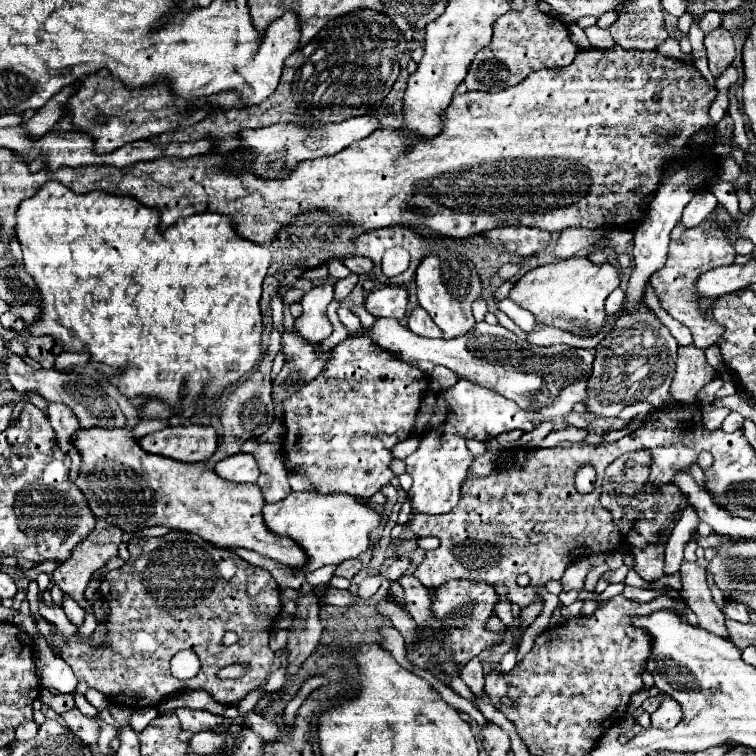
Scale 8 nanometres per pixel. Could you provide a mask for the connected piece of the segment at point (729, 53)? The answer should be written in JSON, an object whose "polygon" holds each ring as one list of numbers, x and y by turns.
{"polygon":[[721,26,711,30,705,36,705,48,709,56,709,68,713,76,721,76,721,72,733,62,735,58,735,44,731,34]]}

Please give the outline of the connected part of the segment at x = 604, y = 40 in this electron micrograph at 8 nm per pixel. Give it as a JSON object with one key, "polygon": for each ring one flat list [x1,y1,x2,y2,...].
{"polygon":[[597,25,585,29,585,33,592,48,609,49,614,46,614,41,607,30,599,28]]}

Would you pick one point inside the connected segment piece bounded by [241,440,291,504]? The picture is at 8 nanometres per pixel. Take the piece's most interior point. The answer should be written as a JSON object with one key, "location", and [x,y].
{"location":[273,482]}

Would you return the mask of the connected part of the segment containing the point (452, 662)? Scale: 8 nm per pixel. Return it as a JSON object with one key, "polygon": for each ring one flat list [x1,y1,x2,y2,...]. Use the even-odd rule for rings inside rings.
{"polygon":[[449,580,433,592,433,604,431,612,437,620,441,620,441,628,433,630,431,626,417,626,417,638,415,644,407,648,407,658,413,666,421,670,433,672,443,684,449,686,449,680,459,676,461,666,465,666,471,658,475,658,479,652,501,644,505,640,505,632,489,632,485,628,487,620,493,614,493,606,499,602,499,596,495,594,491,584,475,582,475,580]]}

